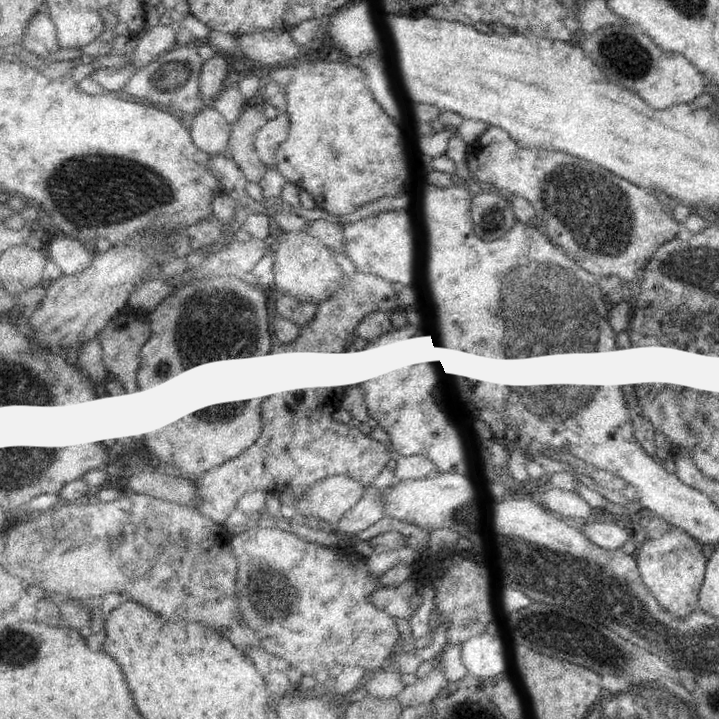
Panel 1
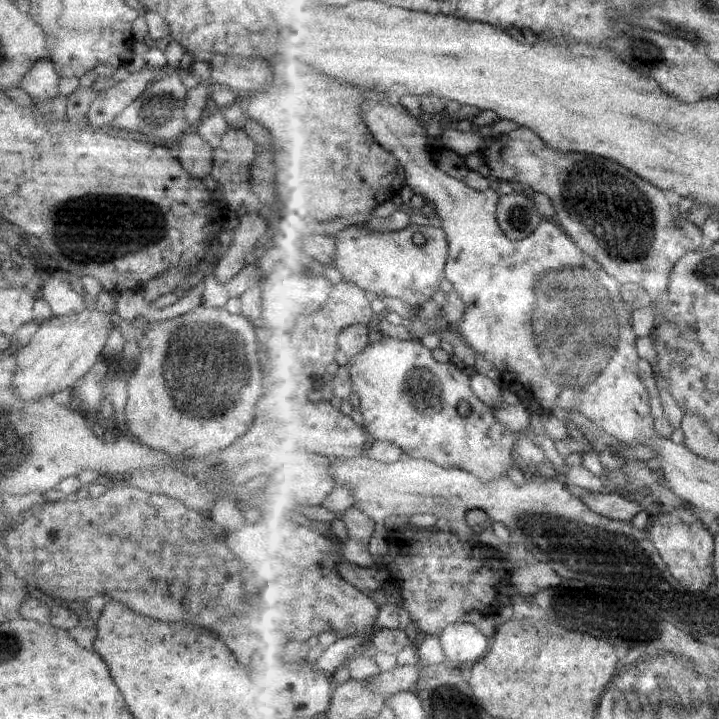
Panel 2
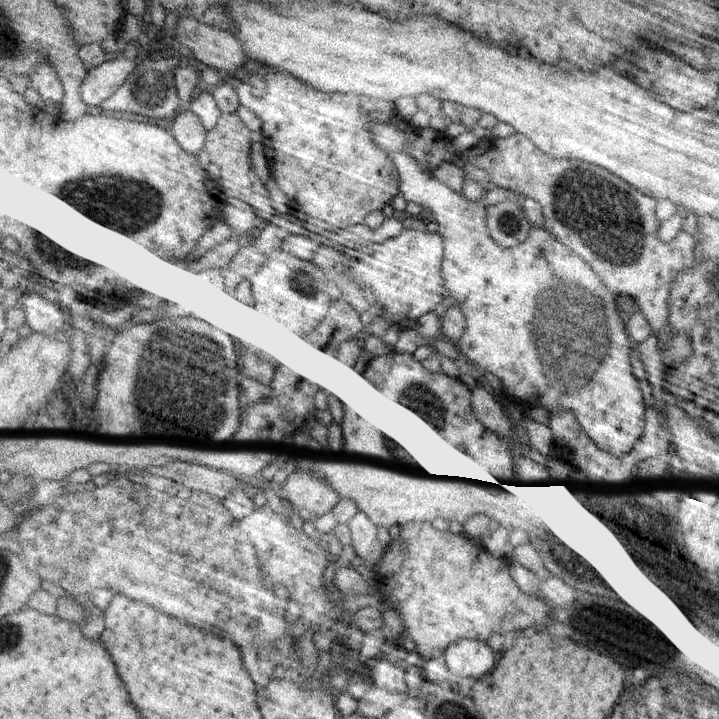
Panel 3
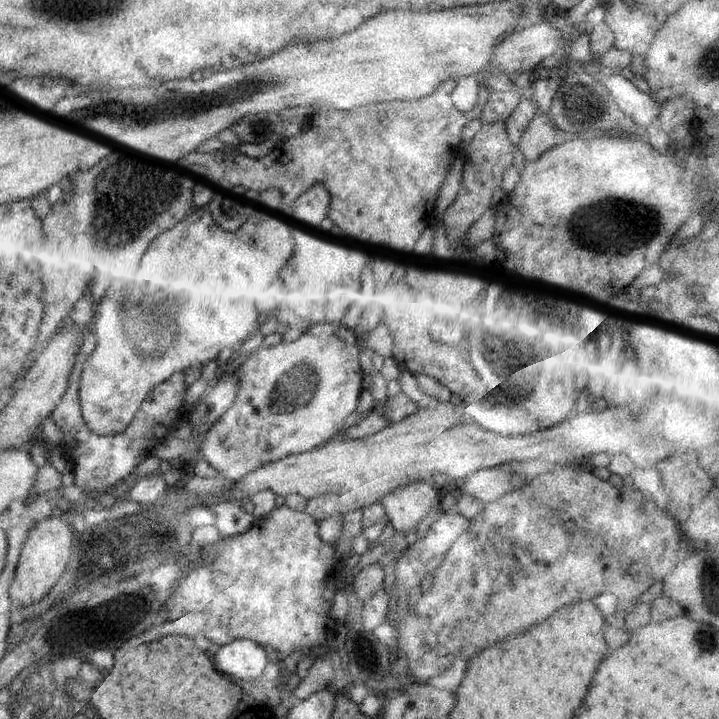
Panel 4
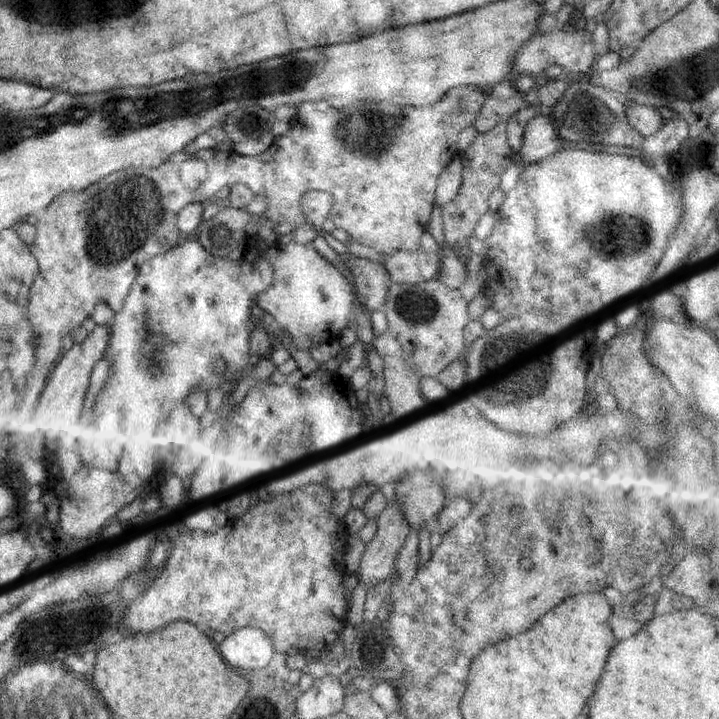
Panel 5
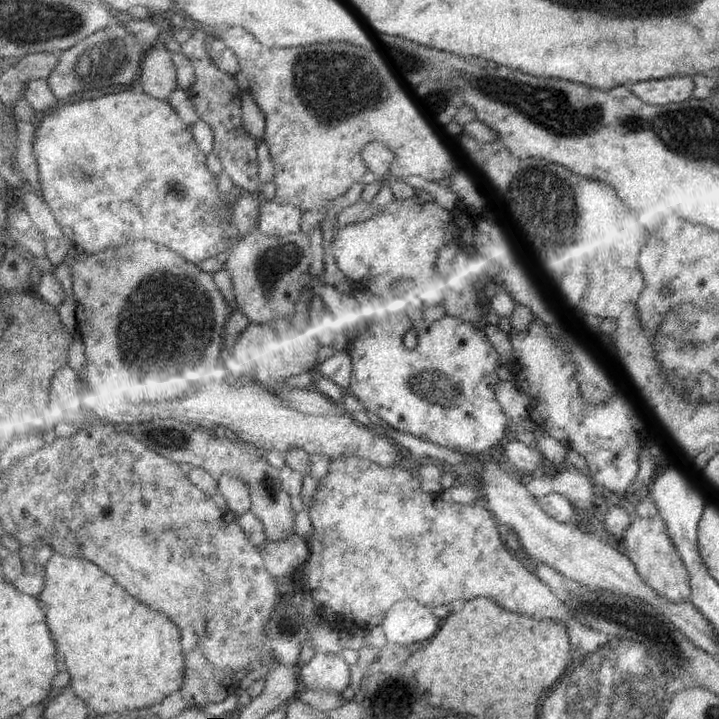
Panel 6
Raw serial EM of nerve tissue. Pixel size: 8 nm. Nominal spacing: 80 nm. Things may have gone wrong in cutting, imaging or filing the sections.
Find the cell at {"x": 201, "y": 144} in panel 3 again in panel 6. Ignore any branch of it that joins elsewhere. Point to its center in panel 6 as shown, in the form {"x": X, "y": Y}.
{"x": 159, "y": 76}

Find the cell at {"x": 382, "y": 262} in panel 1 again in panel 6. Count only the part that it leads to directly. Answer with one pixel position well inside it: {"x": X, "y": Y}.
{"x": 400, "y": 245}

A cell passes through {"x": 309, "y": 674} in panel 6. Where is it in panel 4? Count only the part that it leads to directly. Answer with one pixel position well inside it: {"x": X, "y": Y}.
{"x": 317, "y": 708}

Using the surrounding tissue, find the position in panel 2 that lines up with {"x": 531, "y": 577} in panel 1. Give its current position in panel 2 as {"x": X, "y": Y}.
{"x": 553, "y": 550}

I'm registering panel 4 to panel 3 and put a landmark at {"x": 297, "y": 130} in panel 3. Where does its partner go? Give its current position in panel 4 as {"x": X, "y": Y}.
{"x": 426, "y": 140}

